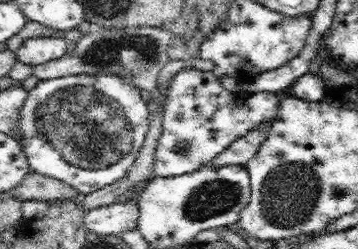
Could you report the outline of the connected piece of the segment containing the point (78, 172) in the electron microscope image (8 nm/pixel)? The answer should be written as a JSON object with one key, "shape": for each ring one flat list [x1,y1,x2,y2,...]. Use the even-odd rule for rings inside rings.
{"shape":[[81,73,81,75,65,75,65,77,60,78,39,80,38,84,28,91,27,99,25,99,25,103,21,107,21,111,19,111,17,132,19,132,19,145,21,145,27,162,29,162,29,171,54,177,60,179,63,183,71,184,82,196,87,193,93,193,93,191,97,191,105,187,105,185,115,184,122,177,126,176,140,152,149,126,149,110,147,109,147,103,141,96,141,89,118,75,101,75,100,73,97,75,87,75,86,73]]}

